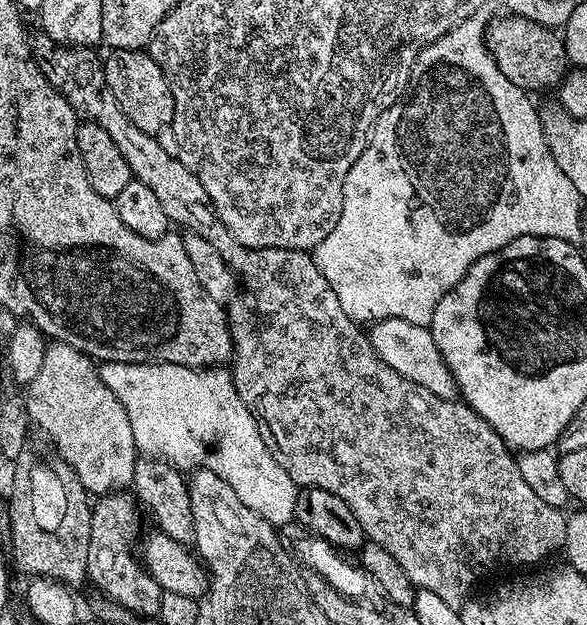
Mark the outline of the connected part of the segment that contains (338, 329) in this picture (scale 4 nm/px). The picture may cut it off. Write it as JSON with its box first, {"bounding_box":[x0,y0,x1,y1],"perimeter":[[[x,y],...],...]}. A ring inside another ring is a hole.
{"bounding_box":[30,34,567,606],"perimeter":[[[37,34],[33,40],[31,37],[30,47],[32,55],[36,59],[36,69],[44,75],[46,82],[53,90],[66,97],[70,106],[75,108],[76,115],[81,121],[102,126],[102,130],[106,130],[106,134],[110,134],[114,146],[118,146],[118,150],[122,150],[122,158],[126,158],[133,177],[138,182],[142,182],[142,186],[150,186],[150,190],[154,190],[154,195],[158,197],[162,210],[166,210],[169,221],[173,225],[181,224],[181,229],[194,234],[202,234],[202,238],[206,238],[206,242],[210,242],[210,246],[214,246],[214,250],[218,250],[218,254],[222,254],[222,258],[228,263],[230,270],[236,273],[243,288],[239,295],[229,300],[226,305],[228,329],[232,335],[232,359],[230,361],[232,385],[236,388],[240,401],[256,417],[260,437],[264,439],[266,447],[272,451],[272,456],[278,462],[278,466],[282,466],[282,470],[286,470],[286,474],[290,474],[290,478],[296,485],[301,489],[321,488],[322,490],[330,490],[330,494],[338,494],[338,498],[342,498],[342,502],[346,502],[346,506],[350,506],[350,510],[354,510],[354,518],[358,518],[358,522],[362,522],[365,537],[371,543],[382,546],[382,550],[390,550],[390,554],[394,554],[394,562],[398,562],[398,566],[402,566],[402,570],[406,570],[413,586],[417,589],[430,590],[431,593],[438,594],[438,598],[442,598],[442,602],[453,606],[463,605],[473,595],[472,587],[475,586],[476,579],[483,574],[484,568],[496,568],[499,564],[541,563],[540,565],[543,565],[545,563],[543,560],[547,556],[552,556],[556,551],[560,552],[565,547],[567,528],[565,513],[554,506],[546,506],[546,502],[542,502],[542,498],[538,498],[538,494],[534,494],[534,490],[530,490],[529,484],[522,479],[517,457],[504,443],[504,439],[467,404],[438,398],[430,390],[426,390],[426,386],[418,386],[414,382],[402,378],[402,374],[398,374],[398,370],[390,370],[390,366],[386,366],[386,362],[382,362],[382,358],[378,358],[378,354],[367,338],[365,329],[357,321],[350,319],[346,310],[342,310],[342,302],[338,302],[338,294],[334,294],[334,290],[330,290],[330,282],[326,282],[326,278],[322,278],[315,259],[308,252],[291,252],[285,248],[247,248],[239,244],[230,234],[230,230],[226,230],[226,226],[218,218],[218,214],[212,207],[212,202],[202,186],[200,177],[192,173],[180,161],[179,156],[166,154],[166,150],[162,150],[159,139],[153,133],[138,130],[138,126],[134,126],[130,122],[130,118],[126,118],[126,114],[122,114],[118,101],[114,99],[114,94],[110,94],[110,86],[106,86],[101,57],[96,57],[97,53],[93,49],[70,48],[63,44],[55,44],[53,40],[43,34]]]}

